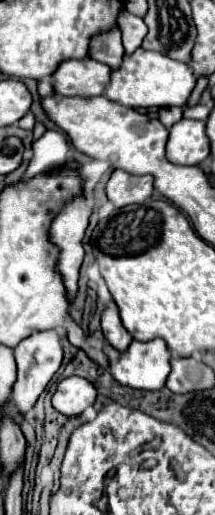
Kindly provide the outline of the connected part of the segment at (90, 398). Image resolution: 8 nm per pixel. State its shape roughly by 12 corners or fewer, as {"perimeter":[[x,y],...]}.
{"perimeter":[[64,378],[52,406],[64,416],[80,416],[96,400],[92,382]]}

